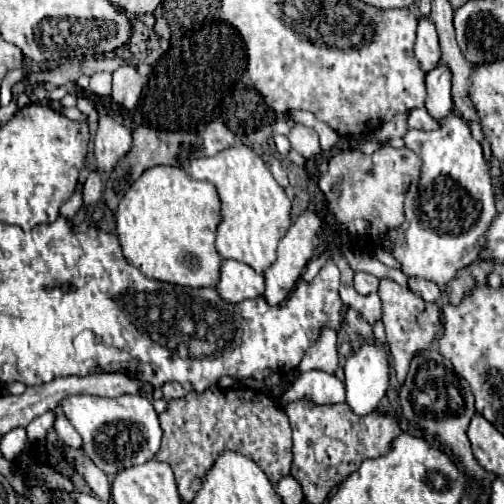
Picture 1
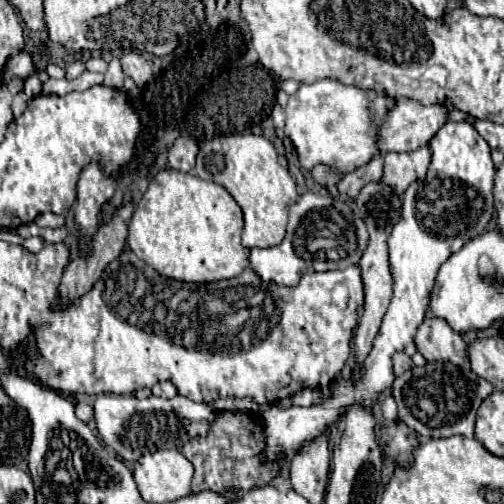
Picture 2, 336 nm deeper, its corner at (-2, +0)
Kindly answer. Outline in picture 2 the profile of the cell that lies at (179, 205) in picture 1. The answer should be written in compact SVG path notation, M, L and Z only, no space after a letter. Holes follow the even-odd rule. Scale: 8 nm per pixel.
M164 169L152 177L148 191L136 205L128 245L136 257L164 277L186 283L210 283L236 277L248 267L248 251L240 241L242 229L242 209L222 185Z

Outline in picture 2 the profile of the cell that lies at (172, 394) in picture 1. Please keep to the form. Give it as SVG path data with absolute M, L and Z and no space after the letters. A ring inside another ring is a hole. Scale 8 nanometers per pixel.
M169 381L157 383L152 387L152 394L164 399L170 399L178 394L176 387Z

